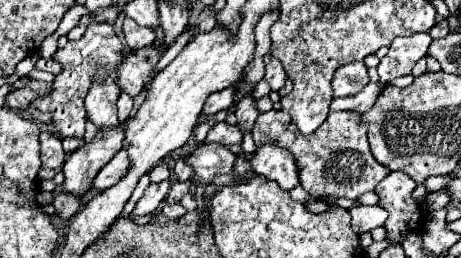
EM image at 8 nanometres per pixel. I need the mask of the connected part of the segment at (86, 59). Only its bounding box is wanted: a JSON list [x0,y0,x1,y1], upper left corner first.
[32,22,122,138]

